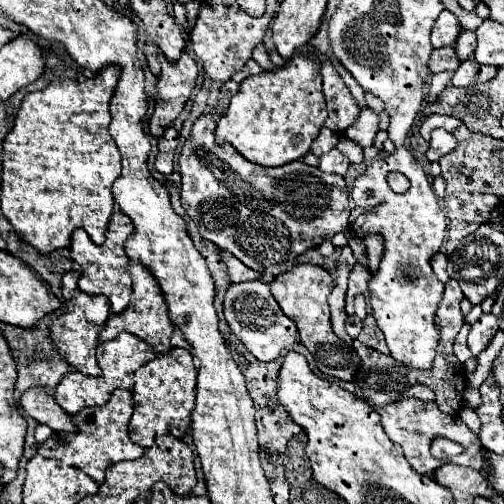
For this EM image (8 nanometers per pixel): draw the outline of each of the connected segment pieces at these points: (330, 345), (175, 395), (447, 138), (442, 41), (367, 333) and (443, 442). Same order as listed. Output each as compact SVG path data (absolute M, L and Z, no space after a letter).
M296 265L290 271L278 275L270 283L270 293L278 301L280 309L290 319L294 319L294 323L298 325L300 341L316 359L314 361L316 367L328 377L336 377L342 381L354 381L354 375L358 373L358 367L360 367L360 359L358 359L356 351L352 351L350 345L346 345L342 339L338 339L330 327L330 313L328 313L326 299L332 293L332 287L334 287L334 283L326 269L322 269L318 265Z
M172 347L168 353L164 355L156 355L152 361L148 361L146 365L142 365L136 375L134 375L134 415L130 419L128 431L130 431L130 439L142 447L152 447L154 443L154 433L158 425L166 425L168 429L178 429L180 433L184 433L190 427L190 413L194 409L194 399L196 399L196 369L192 363L192 353L188 349L178 349Z
M434 129L432 139L430 139L430 149L426 151L428 161L440 161L440 157L444 157L456 149L456 143L458 141L454 139L452 133L448 133L444 129Z
M448 10L442 11L432 29L432 47L440 49L446 45L454 45L458 37L458 19Z
M370 313L366 315L362 333L360 333L356 339L358 339L362 345L366 345L366 347L372 347L372 349L376 349L376 351L380 351L380 353L388 353L388 347L386 347L386 343L384 343L382 331L378 329L378 325L376 325L376 321L374 321L374 317L372 317Z
M438 437L438 439L434 439L434 443L432 443L432 455L434 455L434 457L444 459L444 457L460 455L460 453L462 453L462 447L460 447L458 443L454 443L454 441L448 441L448 439Z

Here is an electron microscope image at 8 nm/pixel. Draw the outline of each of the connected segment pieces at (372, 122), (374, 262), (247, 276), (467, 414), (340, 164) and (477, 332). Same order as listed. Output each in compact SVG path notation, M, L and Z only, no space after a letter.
M366 107L366 109L362 109L356 125L352 125L344 135L354 139L356 143L360 143L362 147L370 147L378 133L378 121L380 121L378 115L370 107Z
M366 235L364 243L366 243L366 253L368 253L368 269L372 273L376 273L378 263L380 263L382 253L384 253L384 239L380 235Z
M222 251L222 259L228 267L228 275L232 279L232 283L242 283L242 281L250 281L250 279L262 279L262 273L258 271L250 271L244 263L240 263L240 259L236 259L234 255Z
M464 407L464 409L460 411L460 419L478 435L478 431L480 431L480 419L478 419L478 415L476 415L472 409L466 409L466 407Z
M332 149L328 151L326 155L320 157L320 169L326 171L326 173L338 173L338 175L346 175L346 169L348 169L348 159L346 155L342 155L338 149Z
M486 313L472 323L472 331L468 335L468 347L474 353L474 357L490 343L496 331L498 331L498 319L494 319L492 313Z

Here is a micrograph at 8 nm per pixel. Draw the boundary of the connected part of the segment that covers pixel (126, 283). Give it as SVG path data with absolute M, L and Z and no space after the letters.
M76 229L72 233L72 245L70 245L70 257L74 263L80 265L82 277L78 280L78 288L88 295L104 295L110 299L112 313L120 313L128 307L130 293L132 293L132 281L128 273L128 257L116 255L114 251L106 247L98 247L90 241L88 233L82 229Z

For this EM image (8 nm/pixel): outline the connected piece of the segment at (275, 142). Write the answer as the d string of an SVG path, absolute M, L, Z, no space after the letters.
M296 53L282 69L264 71L260 75L246 77L240 83L238 93L230 99L228 111L220 117L216 127L218 143L230 143L236 151L246 157L248 161L262 165L262 167L280 167L304 157L312 141L318 137L324 121L328 117L324 93L322 93L322 75L320 75L320 61L314 53Z

